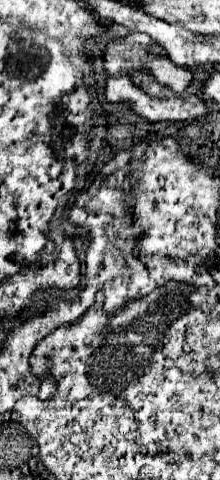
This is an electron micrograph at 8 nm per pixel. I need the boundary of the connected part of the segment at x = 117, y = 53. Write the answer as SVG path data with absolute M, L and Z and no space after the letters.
M131 32L131 34L125 36L121 42L109 44L109 48L107 48L107 52L105 52L105 68L107 68L109 74L119 76L119 74L131 72L131 70L135 70L135 68L139 68L139 66L145 66L161 84L169 86L169 88L171 88L173 92L177 92L177 94L185 92L185 90L191 86L191 82L193 82L193 72L187 70L187 68L181 68L181 66L173 64L173 62L169 60L165 48L163 48L163 46L159 48L159 46L155 44L155 40L149 38L147 34L135 34L135 32Z

